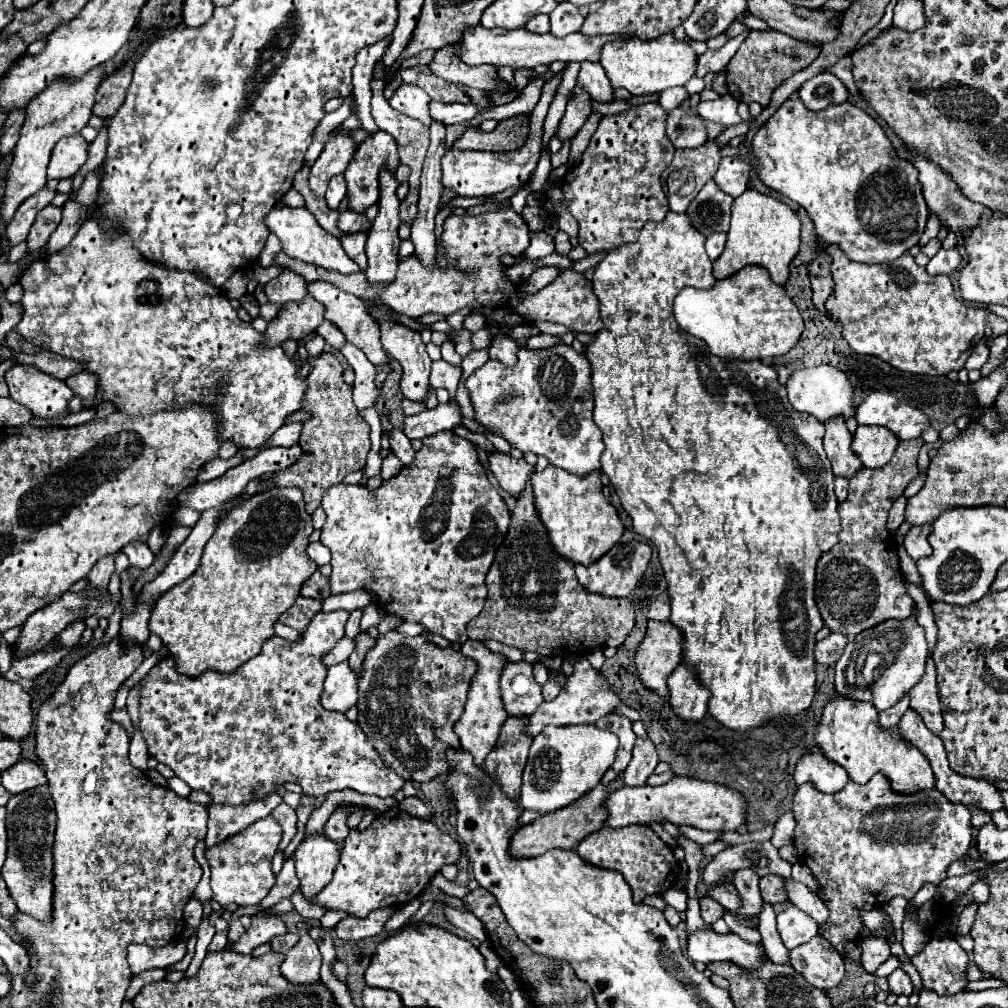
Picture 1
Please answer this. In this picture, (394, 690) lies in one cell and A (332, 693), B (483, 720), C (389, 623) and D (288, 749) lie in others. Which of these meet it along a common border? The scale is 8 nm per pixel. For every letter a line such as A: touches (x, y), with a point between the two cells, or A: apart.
A: touches (357, 681)
B: touches (466, 695)
C: touches (386, 633)
D: touches (378, 753)

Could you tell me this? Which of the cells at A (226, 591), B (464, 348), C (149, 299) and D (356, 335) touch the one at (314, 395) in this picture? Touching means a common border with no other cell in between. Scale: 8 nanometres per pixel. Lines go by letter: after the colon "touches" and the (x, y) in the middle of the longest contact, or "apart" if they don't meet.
A: touches (302, 492)
B: apart
C: touches (303, 394)
D: apart

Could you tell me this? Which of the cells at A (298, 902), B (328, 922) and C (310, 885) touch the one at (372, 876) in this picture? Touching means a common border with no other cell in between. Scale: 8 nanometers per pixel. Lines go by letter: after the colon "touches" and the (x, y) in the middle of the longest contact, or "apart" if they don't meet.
A: touches (318, 904)
B: touches (338, 910)
C: touches (332, 873)

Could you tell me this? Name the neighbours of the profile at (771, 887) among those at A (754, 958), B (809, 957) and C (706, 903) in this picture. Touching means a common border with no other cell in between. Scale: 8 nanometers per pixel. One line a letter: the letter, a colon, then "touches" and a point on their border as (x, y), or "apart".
A: apart
B: apart
C: apart

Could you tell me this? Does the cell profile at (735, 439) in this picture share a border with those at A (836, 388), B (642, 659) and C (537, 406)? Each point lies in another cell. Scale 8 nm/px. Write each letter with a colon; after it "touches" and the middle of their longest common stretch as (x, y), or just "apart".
A: touches (799, 410)
B: touches (682, 636)
C: touches (593, 408)

